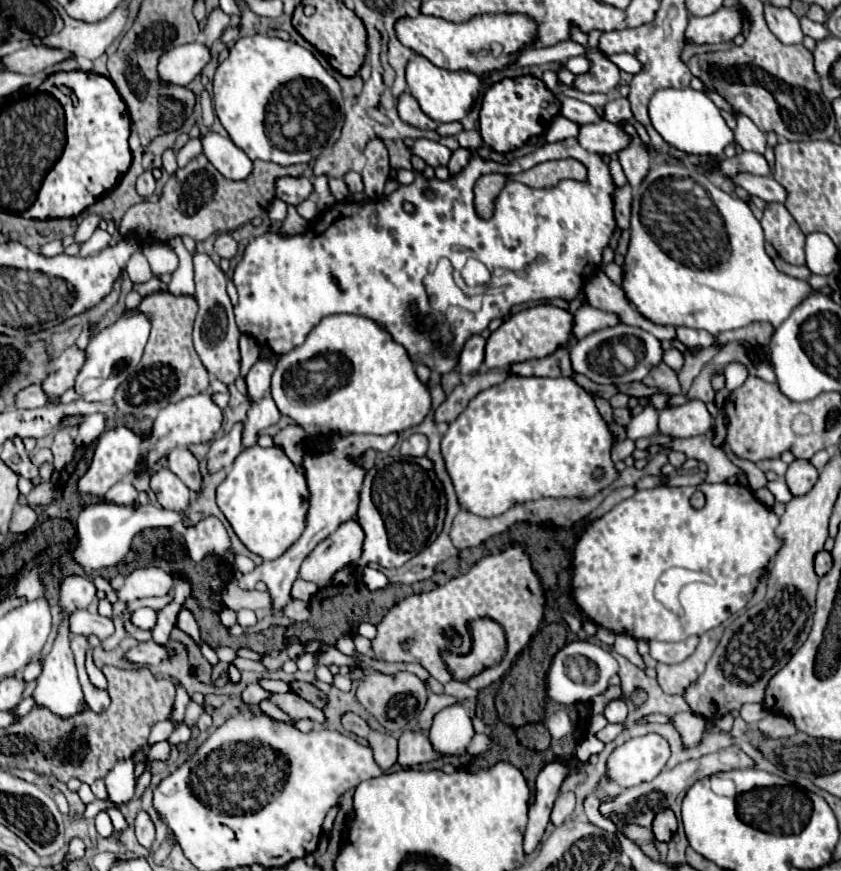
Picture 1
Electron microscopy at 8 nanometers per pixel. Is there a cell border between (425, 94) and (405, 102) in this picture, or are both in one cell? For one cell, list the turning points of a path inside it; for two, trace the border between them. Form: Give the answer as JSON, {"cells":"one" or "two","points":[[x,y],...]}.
{"cells":"two","points":[[407,91],[416,99],[420,108],[422,108],[422,112],[439,123]]}

